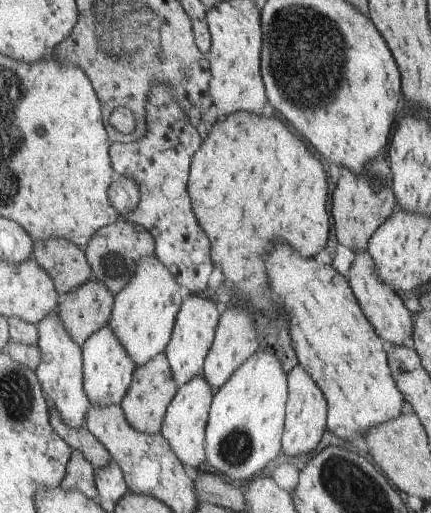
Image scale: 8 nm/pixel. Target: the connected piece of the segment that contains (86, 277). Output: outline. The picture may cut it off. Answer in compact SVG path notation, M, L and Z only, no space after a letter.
M68 239L38 241L33 256L51 276L62 298L92 279L92 267L85 251Z

